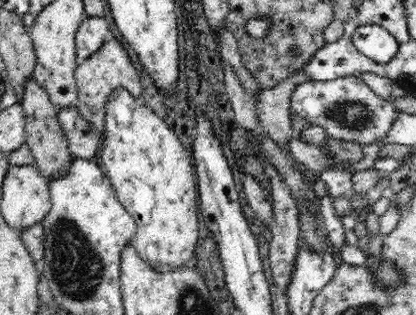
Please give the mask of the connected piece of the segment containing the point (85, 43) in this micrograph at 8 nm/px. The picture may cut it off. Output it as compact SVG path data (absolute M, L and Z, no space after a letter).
M86 16L76 34L76 61L81 65L110 37L110 30L104 17Z

